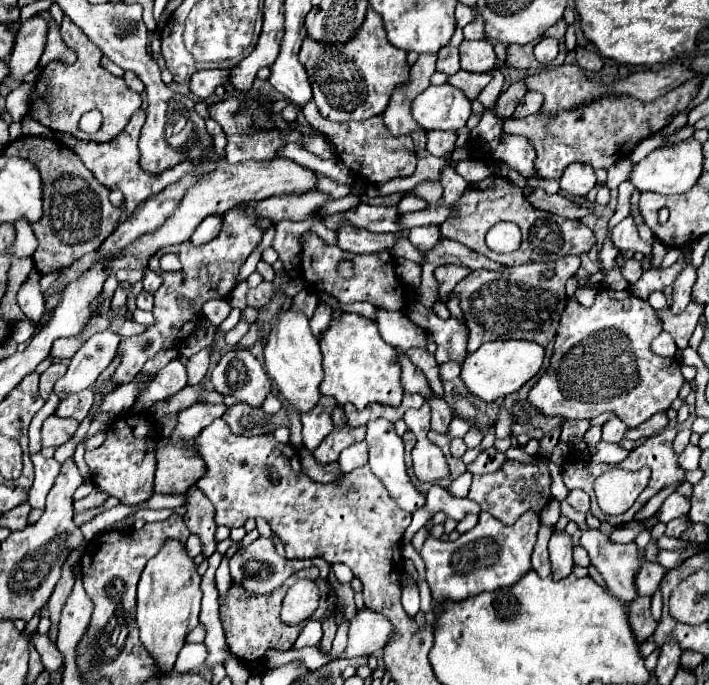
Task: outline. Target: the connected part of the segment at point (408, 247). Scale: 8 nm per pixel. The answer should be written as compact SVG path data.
M403 234L401 240L397 242L397 248L393 248L393 256L395 258L407 258L407 260L413 260L421 266L423 257L419 254L419 250L409 242L409 238Z

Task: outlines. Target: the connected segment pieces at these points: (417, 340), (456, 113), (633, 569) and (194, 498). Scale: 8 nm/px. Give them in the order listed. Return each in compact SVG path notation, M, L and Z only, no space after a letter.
M377 308L375 322L379 326L381 338L391 344L399 346L401 350L409 350L411 346L427 348L427 332L423 328L415 328L415 324L403 312L391 312L385 308Z
M449 84L429 86L411 102L411 114L423 130L459 130L467 124L471 102Z
M585 530L581 534L581 546L607 582L607 590L617 594L621 602L631 604L637 598L633 580L637 576L637 568L641 568L637 544L613 544L603 532Z
M191 486L189 492L187 492L185 508L187 508L187 514L185 514L183 520L185 520L187 528L201 538L201 544L203 544L201 554L203 554L203 558L209 558L215 552L215 546L217 546L217 540L215 540L217 524L213 520L215 508L207 500L207 496L195 486Z

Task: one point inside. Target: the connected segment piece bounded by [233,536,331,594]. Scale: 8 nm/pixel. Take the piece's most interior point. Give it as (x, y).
(259, 561)

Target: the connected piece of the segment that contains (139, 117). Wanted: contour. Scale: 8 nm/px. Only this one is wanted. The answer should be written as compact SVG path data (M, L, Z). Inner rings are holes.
M139 110L131 116L129 124L125 126L125 132L121 132L121 136L113 138L111 142L105 142L105 144L97 144L97 142L83 142L83 140L77 140L75 136L67 136L67 134L57 134L59 142L65 144L67 148L73 148L73 152L81 158L81 162L97 176L97 180L101 180L101 184L109 186L111 190L121 190L125 194L125 206L127 208L127 214L131 214L143 200L147 200L149 196L165 190L169 184L175 184L177 180L181 180L181 176L189 174L193 170L191 162L185 160L181 162L179 166L175 166L175 170L169 170L169 172L163 172L159 176L151 176L147 172L143 172L139 168L139 150L137 150L137 142L139 142L139 132L141 132L141 126L145 122L145 110Z

